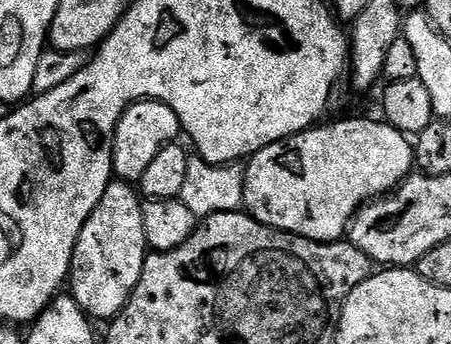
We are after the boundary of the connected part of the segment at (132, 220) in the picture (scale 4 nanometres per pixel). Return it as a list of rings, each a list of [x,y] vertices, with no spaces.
[[[111,179],[104,190],[104,198],[100,198],[96,210],[92,210],[88,222],[84,222],[80,230],[70,263],[68,292],[91,321],[113,320],[128,302],[132,290],[136,290],[136,282],[140,282],[148,255],[143,203],[143,197],[133,183]]]

